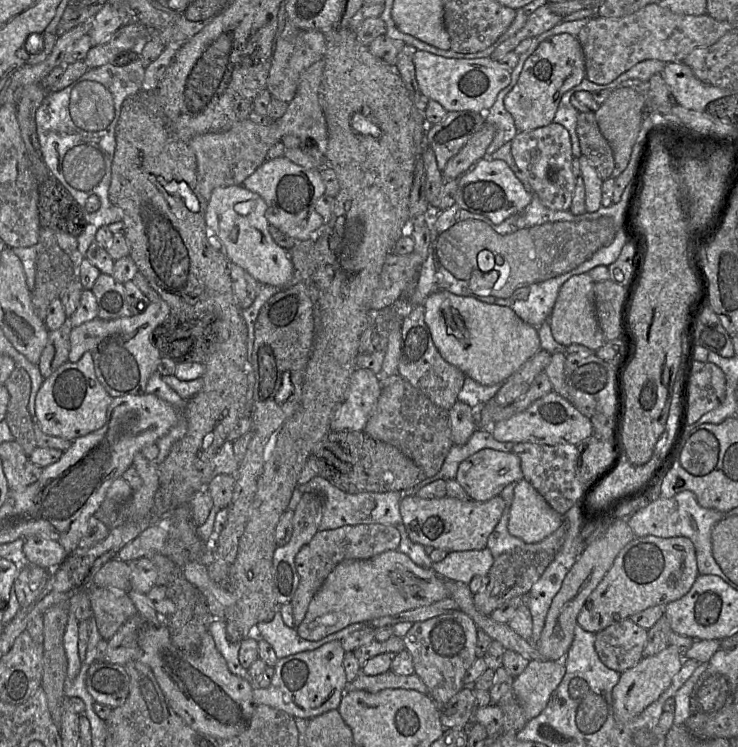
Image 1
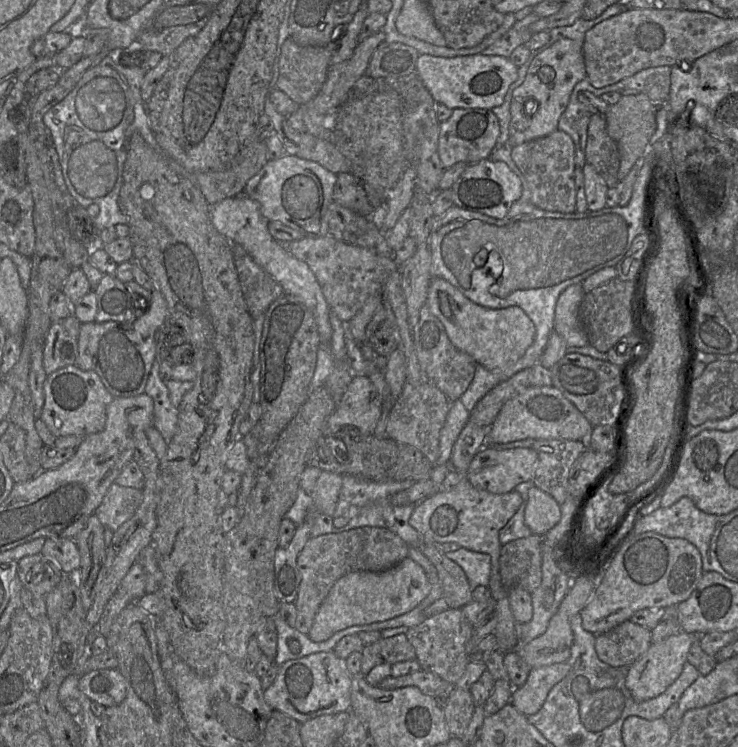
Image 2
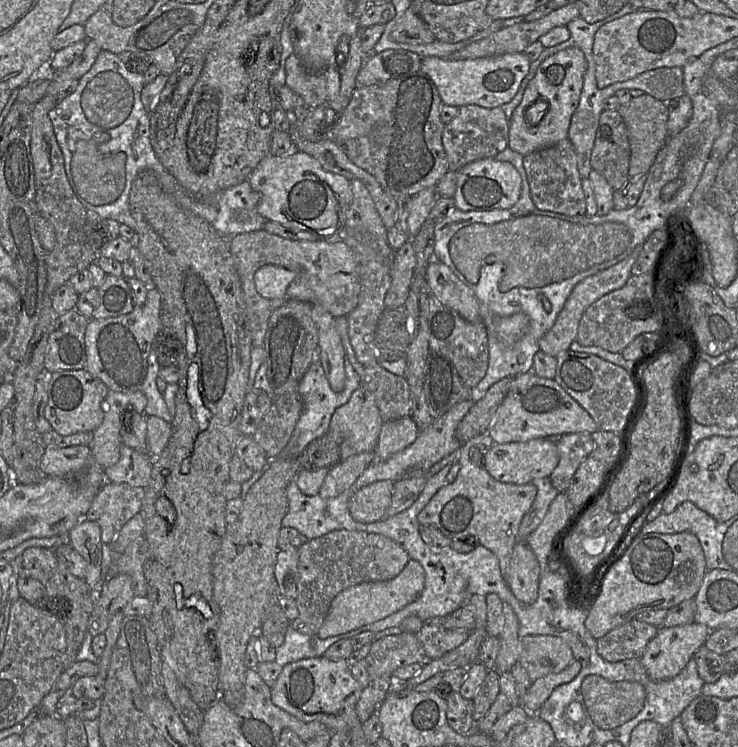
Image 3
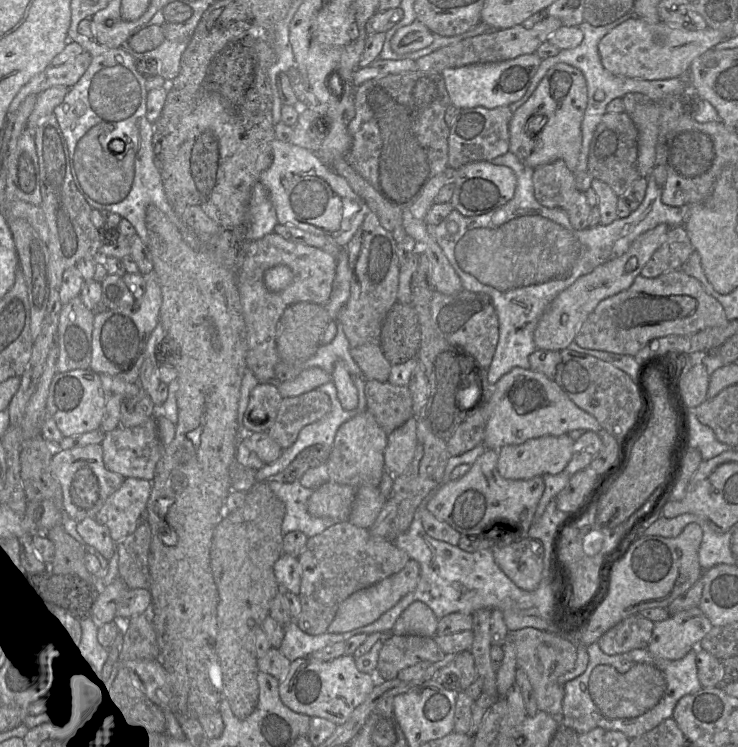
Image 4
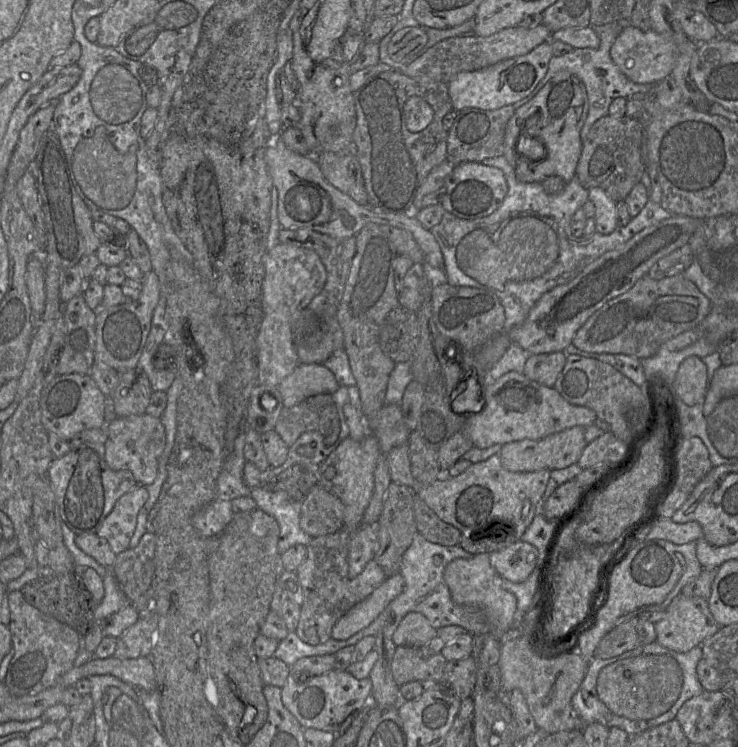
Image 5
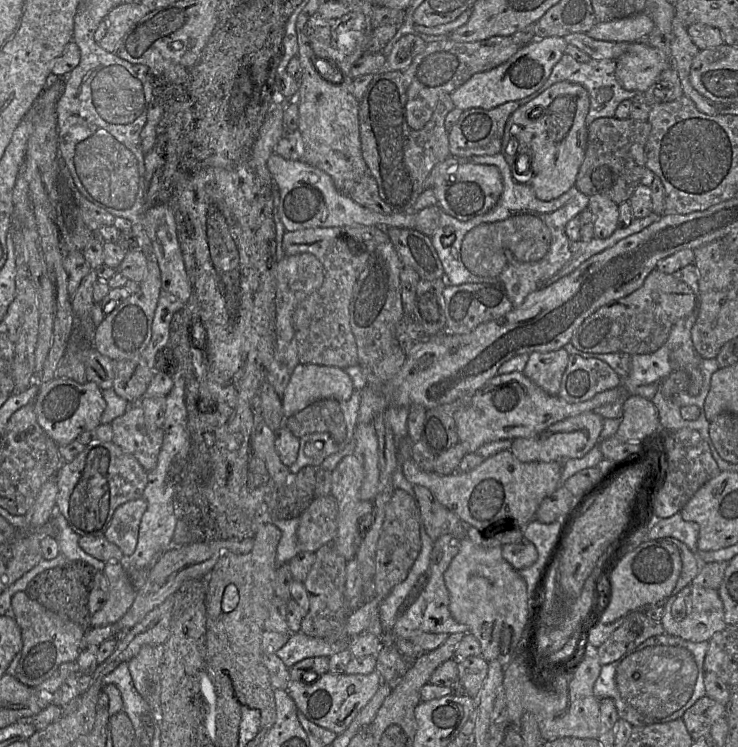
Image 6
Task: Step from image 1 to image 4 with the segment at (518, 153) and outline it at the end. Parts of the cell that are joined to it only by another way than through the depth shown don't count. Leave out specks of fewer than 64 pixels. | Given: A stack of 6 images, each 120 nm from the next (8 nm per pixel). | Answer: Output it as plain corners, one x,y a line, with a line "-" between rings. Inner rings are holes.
563,160
535,168
532,179
534,196
539,204
565,210
576,230
589,228
591,206
584,192
577,189
574,172

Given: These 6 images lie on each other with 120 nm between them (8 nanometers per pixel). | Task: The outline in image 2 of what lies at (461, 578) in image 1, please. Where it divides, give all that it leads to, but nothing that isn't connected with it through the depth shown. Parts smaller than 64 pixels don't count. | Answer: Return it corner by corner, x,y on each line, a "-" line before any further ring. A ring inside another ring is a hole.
460,547
445,556
462,568
472,591
478,586
488,587
491,572
491,558
488,554

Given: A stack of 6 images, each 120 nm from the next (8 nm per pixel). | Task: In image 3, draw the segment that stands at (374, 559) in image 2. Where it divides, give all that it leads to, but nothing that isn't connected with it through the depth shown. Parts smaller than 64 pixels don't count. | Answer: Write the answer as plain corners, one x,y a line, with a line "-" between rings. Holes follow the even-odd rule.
346,529
334,530
321,537
304,540
298,547
296,605
297,618
291,622
296,631
317,636
334,598
343,590
365,582
383,582
395,578
410,560
408,553
382,535

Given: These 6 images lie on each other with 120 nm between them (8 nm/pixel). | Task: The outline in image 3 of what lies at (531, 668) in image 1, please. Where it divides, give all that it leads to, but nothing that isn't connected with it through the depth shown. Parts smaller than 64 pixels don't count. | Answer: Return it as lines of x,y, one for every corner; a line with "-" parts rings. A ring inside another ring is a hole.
574,659
562,672
549,674
532,682
521,706
530,713
537,713
553,690
562,684
571,682
580,670
580,662

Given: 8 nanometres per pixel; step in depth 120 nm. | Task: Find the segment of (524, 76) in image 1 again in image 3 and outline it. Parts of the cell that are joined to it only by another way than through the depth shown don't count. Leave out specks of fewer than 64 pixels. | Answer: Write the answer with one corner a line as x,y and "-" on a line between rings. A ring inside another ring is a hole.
568,47
545,59
526,88
520,104
509,121
508,147
525,156
548,148
568,138
573,113
579,105
587,61
577,47
-
538,101
547,103
547,110
537,124
528,122
528,109

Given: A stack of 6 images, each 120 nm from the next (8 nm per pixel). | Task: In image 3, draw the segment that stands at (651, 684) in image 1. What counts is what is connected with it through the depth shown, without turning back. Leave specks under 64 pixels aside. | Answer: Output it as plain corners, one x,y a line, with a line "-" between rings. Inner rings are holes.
696,622
673,627
659,627
656,636
647,644
640,661
655,681
671,679
679,674
699,647
703,646
711,630

